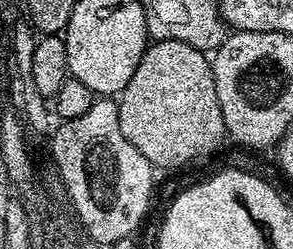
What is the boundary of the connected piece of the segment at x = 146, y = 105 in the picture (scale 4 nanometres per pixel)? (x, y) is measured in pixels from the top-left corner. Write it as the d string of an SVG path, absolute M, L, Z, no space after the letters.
M178 40L153 41L140 57L138 68L134 68L134 76L130 76L130 84L126 84L126 88L118 95L118 101L120 104L118 124L122 128L122 136L126 136L126 140L130 140L130 144L134 144L134 148L138 148L138 152L142 152L142 156L146 156L148 163L157 171L176 170L179 166L188 166L195 158L204 158L207 154L214 153L219 148L220 141L225 141L226 131L222 120L222 108L218 104L218 92L214 88L214 76L209 55L185 42Z

